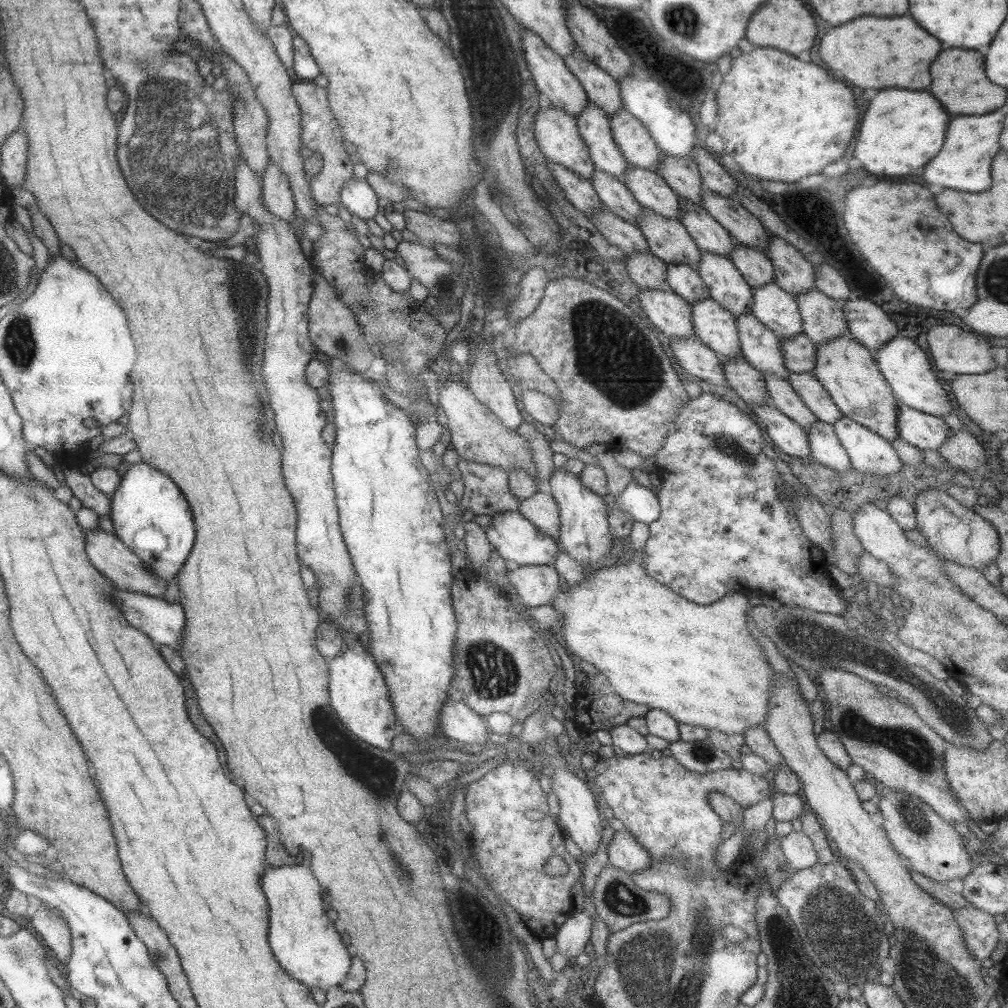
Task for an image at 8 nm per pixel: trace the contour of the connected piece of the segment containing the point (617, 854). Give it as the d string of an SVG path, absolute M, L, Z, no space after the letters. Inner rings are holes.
M615 831L606 850L608 864L629 874L649 866L647 851L629 833Z

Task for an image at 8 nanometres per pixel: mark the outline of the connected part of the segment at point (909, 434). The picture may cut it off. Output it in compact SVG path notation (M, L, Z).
M897 402L896 425L898 437L919 450L938 450L950 426L938 416L925 414Z

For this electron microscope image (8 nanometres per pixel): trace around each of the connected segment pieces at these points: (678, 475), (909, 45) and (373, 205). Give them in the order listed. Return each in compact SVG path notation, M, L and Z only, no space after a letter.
M701 392L696 398L689 399L684 404L674 421L669 425L663 446L655 452L656 460L655 472L660 474L662 485L657 489L656 497L660 506L660 513L655 522L648 525L649 537L645 542L645 546L641 552L642 568L647 576L663 584L672 592L675 592L681 598L689 600L697 605L709 605L729 594L729 592L737 592L742 595L748 595L751 592L761 594L779 601L781 605L789 605L791 607L800 607L815 612L825 612L833 615L839 615L847 618L846 610L848 606L843 605L843 601L837 597L838 587L831 580L827 566L827 560L824 558L824 552L815 544L811 543L803 535L803 531L799 528L797 519L794 518L794 510L791 510L785 489L782 488L783 480L779 477L775 463L772 459L765 457L761 453L764 447L761 439L759 426L752 419L751 415L744 414L739 411L734 404L715 397L712 394Z
M861 16L849 24L831 28L819 42L819 56L835 78L843 78L859 88L913 88L929 86L929 64L939 54L941 42L919 28L909 16L877 18Z
M350 179L341 187L340 202L348 212L361 220L369 220L381 211L377 204L378 197L375 192L367 185L366 180Z

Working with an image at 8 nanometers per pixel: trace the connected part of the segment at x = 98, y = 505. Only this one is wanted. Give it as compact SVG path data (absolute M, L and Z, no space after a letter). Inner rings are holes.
M63 467L62 473L64 484L71 490L73 497L77 498L83 506L93 509L98 516L108 517L110 513L110 499L91 484L89 476L82 474L79 469L74 467Z

